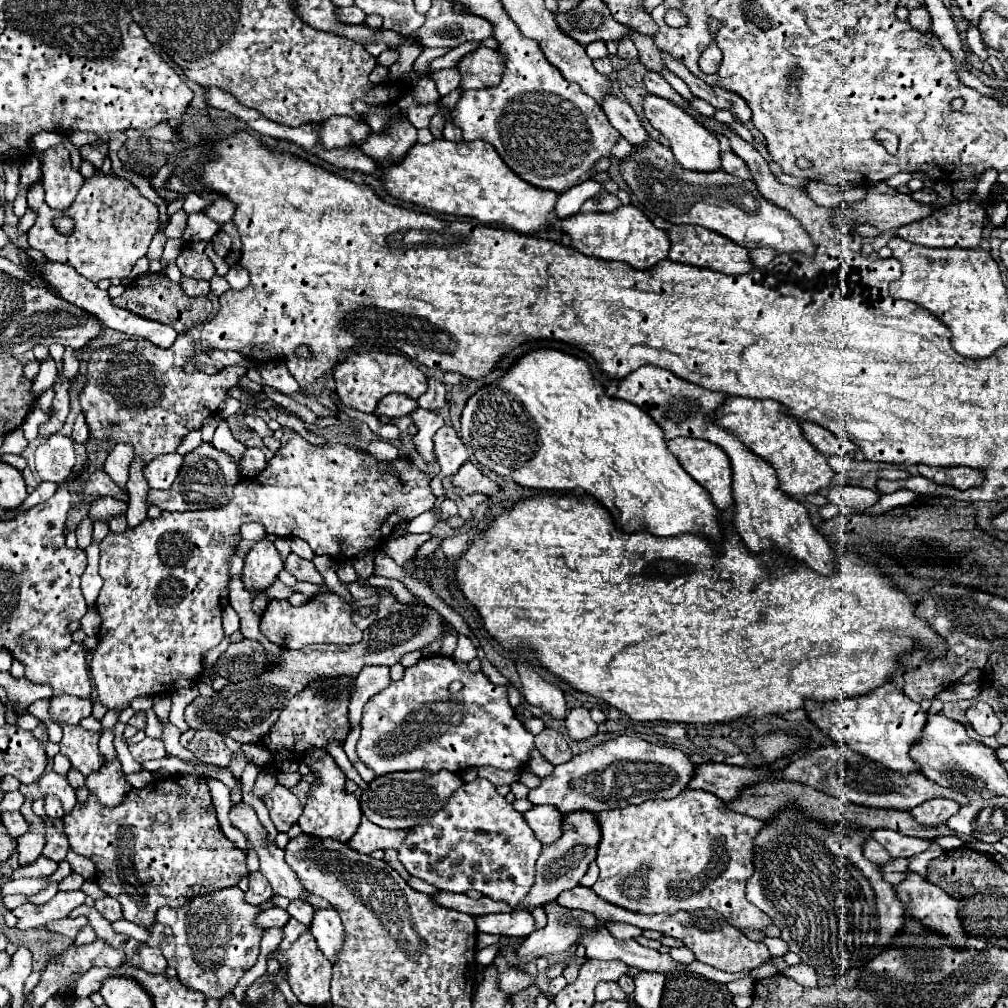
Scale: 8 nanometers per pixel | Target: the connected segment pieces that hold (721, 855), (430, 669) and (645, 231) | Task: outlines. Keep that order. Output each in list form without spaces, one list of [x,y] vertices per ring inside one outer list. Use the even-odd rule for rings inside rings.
[[[685,789],[673,799],[655,799],[641,805],[601,811],[599,827],[601,841],[597,851],[597,865],[601,869],[601,875],[593,891],[609,903],[639,913],[675,913],[679,909],[697,911],[711,907],[719,911],[727,919],[727,923],[731,923],[739,931],[763,931],[767,925],[771,925],[771,919],[755,909],[745,897],[745,883],[753,871],[751,839],[759,833],[763,821],[739,815],[735,811],[727,811],[727,805],[711,793]]]
[[[425,657],[417,665],[407,667],[403,679],[391,681],[389,687],[371,697],[365,705],[361,719],[361,737],[357,743],[359,759],[375,771],[375,775],[395,773],[395,771],[439,771],[447,769],[451,773],[461,773],[469,767],[491,765],[503,771],[521,769],[527,765],[529,751],[535,747],[533,735],[523,727],[523,723],[515,717],[513,707],[507,701],[507,689],[503,685],[493,685],[487,677],[479,673],[471,673],[467,663],[455,661],[451,657]],[[453,681],[461,683],[457,693],[451,693],[449,687]]]
[[[621,205],[611,213],[575,213],[561,219],[561,231],[571,237],[571,247],[587,257],[605,261],[623,261],[635,269],[647,269],[667,259],[669,245],[667,231],[653,227],[653,223],[633,205]]]

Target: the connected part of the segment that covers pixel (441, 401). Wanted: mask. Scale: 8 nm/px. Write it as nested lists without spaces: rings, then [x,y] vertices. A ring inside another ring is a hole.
[[[427,377],[427,383],[429,383],[429,391],[419,399],[419,405],[425,407],[425,409],[439,411],[447,403],[447,399],[445,399],[445,395],[447,395],[445,383],[441,383],[435,377]]]

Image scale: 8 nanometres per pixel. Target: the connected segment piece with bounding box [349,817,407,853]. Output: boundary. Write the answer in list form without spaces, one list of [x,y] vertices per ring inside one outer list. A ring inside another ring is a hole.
[[[363,817],[357,835],[349,841],[349,847],[359,853],[371,853],[375,849],[387,849],[387,847],[399,849],[403,835],[407,835],[407,831],[387,831],[375,827],[367,817]]]

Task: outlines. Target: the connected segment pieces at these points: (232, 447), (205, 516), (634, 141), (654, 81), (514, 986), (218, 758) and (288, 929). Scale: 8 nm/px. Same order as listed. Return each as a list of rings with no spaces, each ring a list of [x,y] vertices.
[[[221,419],[219,425],[217,425],[217,431],[215,431],[215,435],[213,435],[213,445],[219,447],[219,449],[223,449],[223,451],[227,451],[227,453],[231,453],[231,457],[233,457],[237,463],[239,463],[239,459],[243,457],[243,451],[247,449],[243,443],[239,443],[239,441],[233,437],[231,425],[229,425],[229,421],[225,421],[225,419]]]
[[[293,435],[277,453],[275,457],[267,463],[267,467],[263,469],[263,473],[259,473],[253,479],[241,479],[235,489],[233,489],[233,499],[217,509],[203,509],[203,511],[191,511],[191,513],[171,513],[171,511],[163,511],[157,519],[149,521],[145,519],[139,527],[135,529],[127,529],[121,535],[113,535],[109,533],[103,543],[99,545],[101,553],[99,553],[99,575],[103,577],[103,587],[99,591],[99,599],[97,599],[97,611],[103,619],[101,631],[99,631],[99,649],[95,649],[93,659],[91,659],[91,675],[93,681],[97,685],[97,693],[101,703],[107,709],[125,709],[129,707],[129,703],[133,701],[133,697],[137,695],[171,695],[181,687],[191,687],[195,685],[195,679],[199,677],[199,673],[203,671],[203,663],[201,663],[201,655],[207,649],[213,649],[221,643],[221,639],[225,637],[223,627],[221,627],[221,591],[227,587],[229,583],[229,561],[235,555],[237,549],[237,535],[239,535],[239,527],[243,523],[249,521],[257,521],[263,525],[267,535],[275,535],[275,537],[299,537],[303,541],[309,543],[309,547],[313,549],[315,555],[327,555],[333,561],[351,561],[353,557],[357,557],[361,551],[365,549],[377,549],[383,545],[383,541],[387,537],[391,537],[393,529],[401,523],[401,521],[409,521],[425,511],[431,511],[435,505],[435,495],[429,487],[431,477],[423,471],[419,471],[411,461],[407,459],[395,459],[395,461],[379,461],[373,455],[359,451],[355,447],[349,445],[311,445],[309,441],[305,441],[301,435]]]
[[[605,95],[601,101],[601,109],[605,113],[605,117],[609,119],[609,123],[631,143],[631,145],[645,145],[647,139],[651,139],[647,135],[647,131],[643,129],[641,121],[637,119],[635,111],[629,107],[629,103],[617,99],[615,95]]]
[[[647,71],[647,73],[643,75],[643,87],[645,87],[649,93],[653,93],[653,95],[659,95],[659,97],[663,97],[663,99],[675,101],[679,107],[689,109],[687,99],[683,99],[681,95],[677,95],[675,89],[673,89],[659,73],[655,73],[655,71]]]
[[[499,953],[499,955],[495,957],[495,965],[497,965],[497,969],[499,969],[499,985],[501,985],[501,989],[503,989],[505,993],[509,993],[509,995],[515,995],[515,993],[527,989],[527,987],[531,985],[531,981],[533,981],[533,977],[531,977],[529,973],[525,973],[523,969],[511,969],[511,967],[505,963],[503,953]]]
[[[197,731],[189,749],[195,753],[199,761],[211,763],[217,767],[227,767],[229,761],[233,759],[233,753],[223,743],[223,737],[211,731]]]
[[[291,919],[291,921],[283,927],[283,931],[285,931],[285,939],[283,939],[283,943],[279,945],[279,949],[287,949],[303,931],[307,931],[307,927],[303,927],[303,923],[295,923],[295,919]]]

